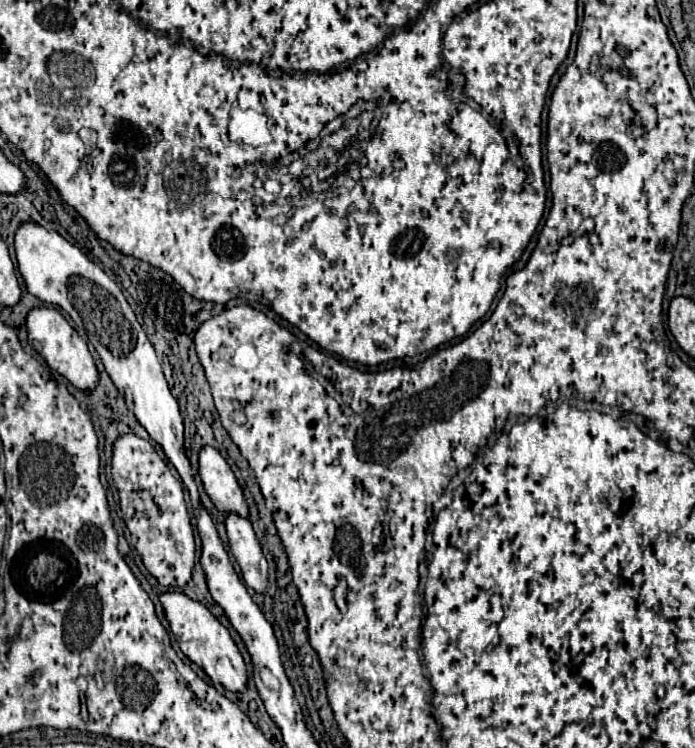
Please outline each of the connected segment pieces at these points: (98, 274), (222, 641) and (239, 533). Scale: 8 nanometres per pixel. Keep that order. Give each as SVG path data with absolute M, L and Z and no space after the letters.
M26 222L18 228L16 258L30 294L46 304L60 306L64 312L70 314L72 320L84 322L88 340L100 354L100 360L118 392L124 396L128 410L134 412L136 420L146 428L150 438L162 446L166 458L174 464L184 486L188 488L192 502L198 502L198 486L192 476L190 460L184 452L184 422L178 400L172 396L162 372L162 364L156 358L154 346L138 324L136 314L126 302L122 290L74 244L64 240L58 232L48 232L34 222Z
M166 592L160 596L160 600L166 610L170 630L184 656L190 658L198 668L202 668L212 678L212 682L220 682L230 692L244 692L248 684L246 664L230 632L220 624L220 620L206 606L190 600L186 594Z
M228 514L226 530L230 540L230 552L236 556L242 578L246 586L254 588L260 594L268 592L268 562L262 554L262 546L252 530L250 520L236 514Z

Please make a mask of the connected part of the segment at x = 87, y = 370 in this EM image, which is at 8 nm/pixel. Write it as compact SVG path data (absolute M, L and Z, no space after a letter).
M46 306L34 308L26 318L26 326L28 326L28 342L34 346L34 350L40 356L44 356L46 364L52 370L68 378L78 390L90 392L98 386L98 370L86 342L78 336L78 332L68 324L68 320L56 308L46 308Z

